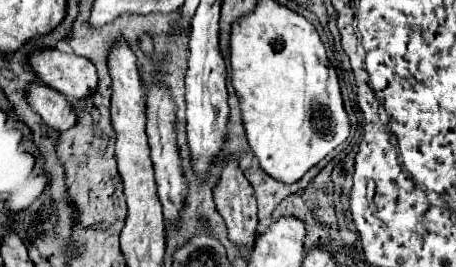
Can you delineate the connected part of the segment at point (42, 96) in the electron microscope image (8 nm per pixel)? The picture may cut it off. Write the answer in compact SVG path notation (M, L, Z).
M45 84L31 86L29 102L35 112L45 120L45 124L57 132L65 132L77 124L77 114L73 112L69 100Z

